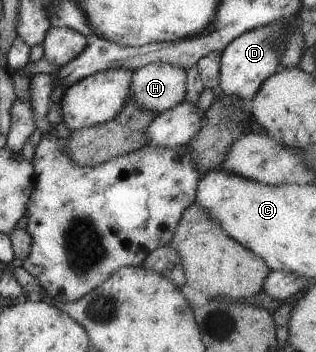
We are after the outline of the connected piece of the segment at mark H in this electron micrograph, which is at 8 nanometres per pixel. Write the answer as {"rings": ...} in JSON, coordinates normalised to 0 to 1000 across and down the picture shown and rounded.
{"rings":[[[484,179],[418,205],[408,281],[478,324],[509,324],[585,284],[585,236],[585,196]]]}

